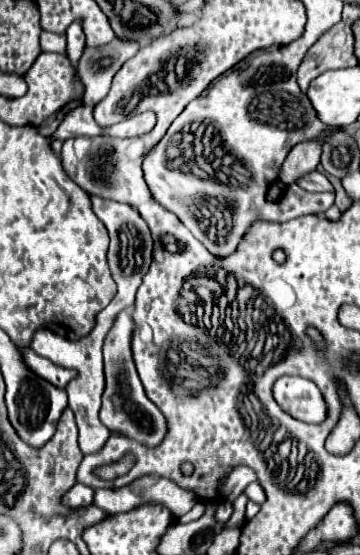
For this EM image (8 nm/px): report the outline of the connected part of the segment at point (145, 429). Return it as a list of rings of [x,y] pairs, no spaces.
[[[121,311],[115,317],[115,323],[111,331],[105,337],[103,343],[103,361],[105,361],[105,391],[103,391],[103,405],[101,405],[101,421],[105,427],[109,427],[113,433],[125,435],[129,439],[135,439],[137,443],[145,447],[157,447],[165,433],[167,433],[167,421],[163,413],[147,399],[141,379],[137,375],[133,353],[131,353],[131,335],[133,335],[133,317],[129,311]]]

